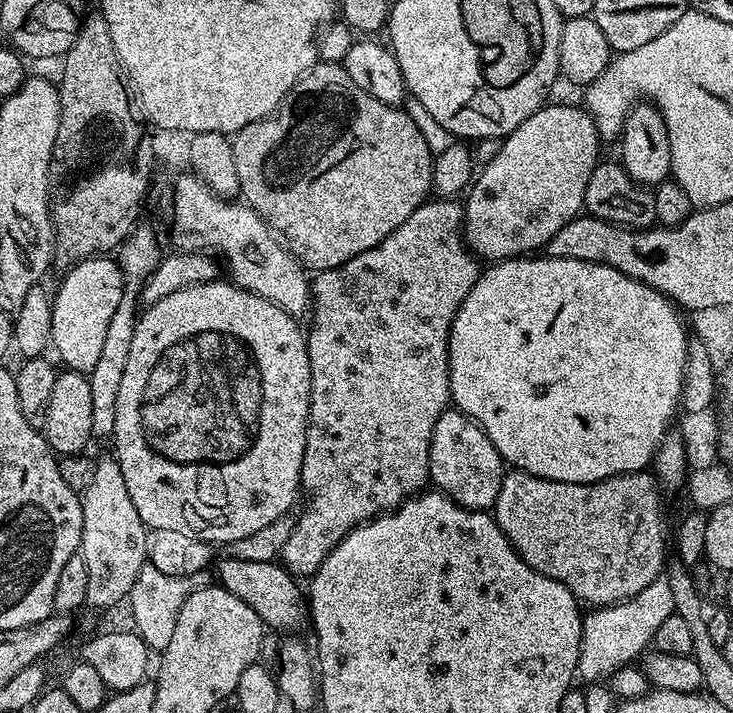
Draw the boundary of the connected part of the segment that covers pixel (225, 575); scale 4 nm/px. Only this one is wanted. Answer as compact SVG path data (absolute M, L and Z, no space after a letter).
M224 556L217 559L214 564L214 571L218 579L219 587L226 589L234 598L242 598L254 614L269 629L277 628L280 634L296 634L300 627L307 625L310 620L310 613L306 603L305 593L294 579L291 572L284 567L283 563L264 561L246 562L238 561L236 558Z

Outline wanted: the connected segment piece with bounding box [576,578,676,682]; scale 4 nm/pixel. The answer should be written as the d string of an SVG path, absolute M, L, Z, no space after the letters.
M666 578L650 582L646 590L638 590L638 594L624 601L622 606L600 606L585 611L576 667L579 679L588 680L584 682L604 682L620 668L639 661L649 651L654 634L658 634L658 626L662 626L662 622L666 622L666 618L673 616L675 611L674 594Z

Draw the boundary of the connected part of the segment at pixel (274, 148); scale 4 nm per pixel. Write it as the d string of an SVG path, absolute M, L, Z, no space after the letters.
M317 62L271 116L235 133L231 142L243 203L253 208L284 247L313 273L342 266L342 262L376 248L432 192L434 155L414 119L403 107L370 98L362 86L354 86L340 64Z

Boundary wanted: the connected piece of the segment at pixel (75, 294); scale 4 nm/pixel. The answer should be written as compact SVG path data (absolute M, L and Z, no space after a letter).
M107 255L92 256L89 260L78 262L63 273L64 281L60 289L52 296L52 342L60 355L59 363L65 369L89 373L102 355L102 345L106 338L106 329L110 327L110 318L122 302L126 290L124 275L119 263Z

